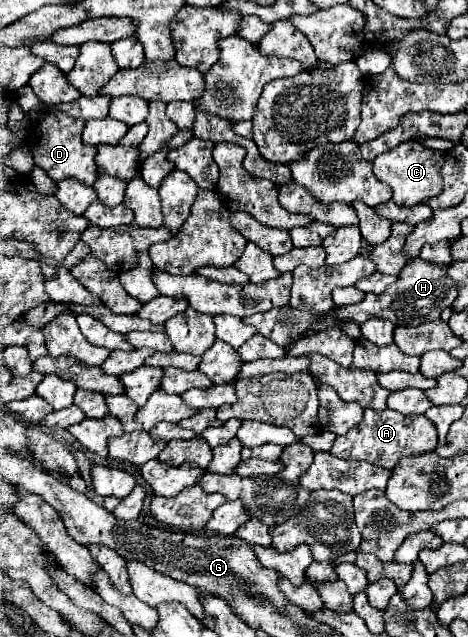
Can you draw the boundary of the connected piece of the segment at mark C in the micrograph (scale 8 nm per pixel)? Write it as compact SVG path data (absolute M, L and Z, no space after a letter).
M403 142L397 148L377 156L373 160L373 172L381 182L389 184L395 204L415 206L427 198L441 194L441 190L443 190L443 180L441 180L443 156L445 156L443 152L431 150L431 148L423 146L421 142Z

